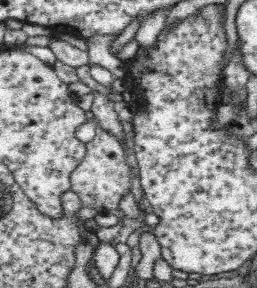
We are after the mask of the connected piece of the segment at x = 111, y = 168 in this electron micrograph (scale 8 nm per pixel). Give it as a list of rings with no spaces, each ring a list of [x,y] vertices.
[[[96,127],[96,134],[92,141],[86,144],[86,156],[77,170],[70,176],[71,190],[81,200],[84,207],[94,208],[100,214],[118,210],[120,200],[128,194],[132,194],[134,188],[134,177],[130,172],[130,166],[126,164],[124,149],[115,136],[108,134],[105,130]]]

